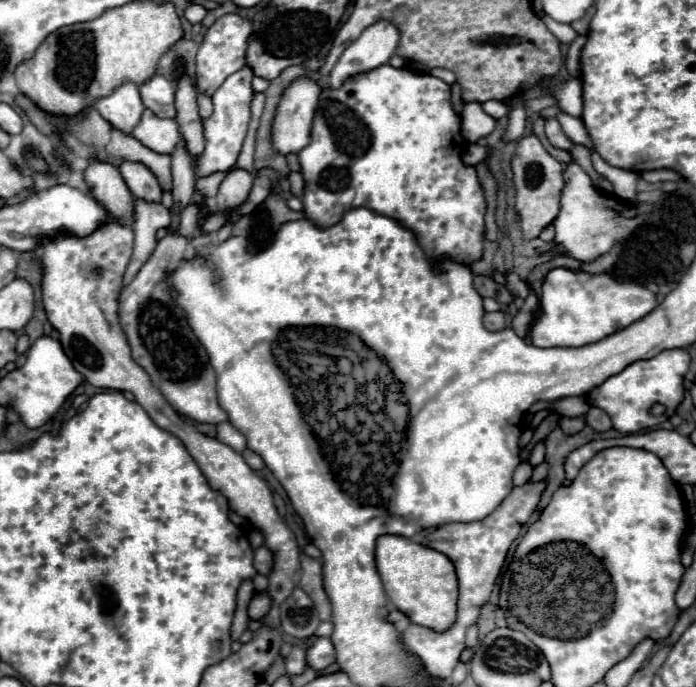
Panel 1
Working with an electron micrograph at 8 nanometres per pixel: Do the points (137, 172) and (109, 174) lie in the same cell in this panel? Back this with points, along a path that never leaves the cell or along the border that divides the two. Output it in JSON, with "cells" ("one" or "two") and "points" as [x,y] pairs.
{"cells":"two","points":[[119,168],[134,198]]}

